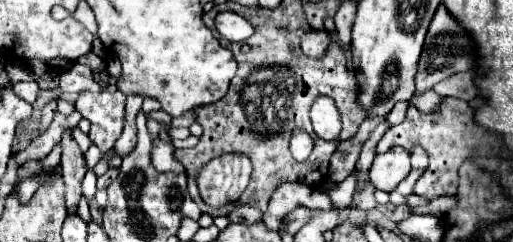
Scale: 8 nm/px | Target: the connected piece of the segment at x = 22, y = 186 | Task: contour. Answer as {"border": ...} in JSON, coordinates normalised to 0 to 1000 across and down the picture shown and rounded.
{"border":[[[47,744],[47,752],[39,752],[35,777],[31,777],[31,802],[35,802],[39,835],[55,835],[55,818],[62,818],[62,802],[70,793],[70,769],[74,769],[70,744]]]}

